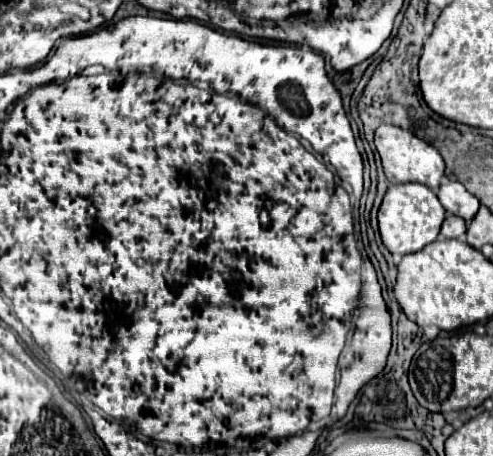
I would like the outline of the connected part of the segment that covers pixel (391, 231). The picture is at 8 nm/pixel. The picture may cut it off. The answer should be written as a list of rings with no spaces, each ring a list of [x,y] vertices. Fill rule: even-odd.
[[[420,183],[390,185],[378,211],[378,229],[380,229],[382,243],[392,255],[416,253],[428,243],[436,241],[436,237],[440,235],[440,225],[444,221],[444,215],[446,211],[440,205],[436,193],[426,185]]]

